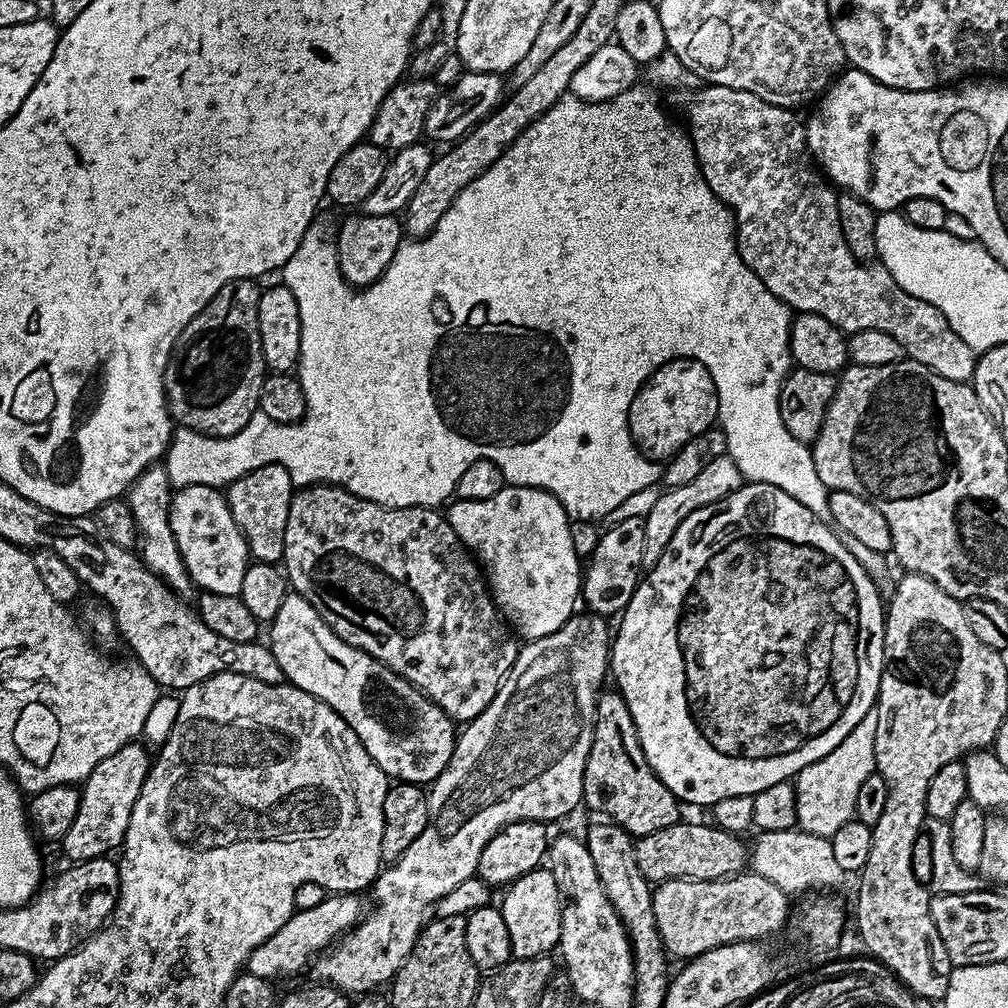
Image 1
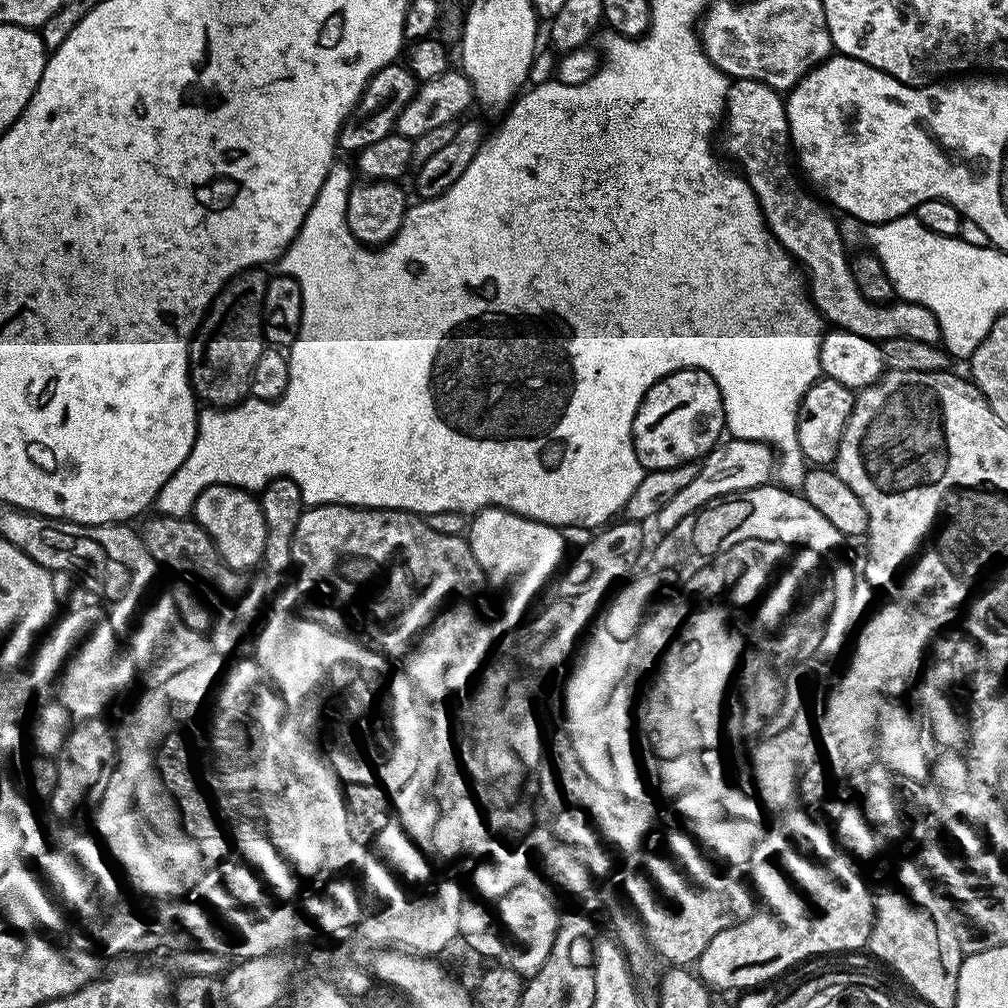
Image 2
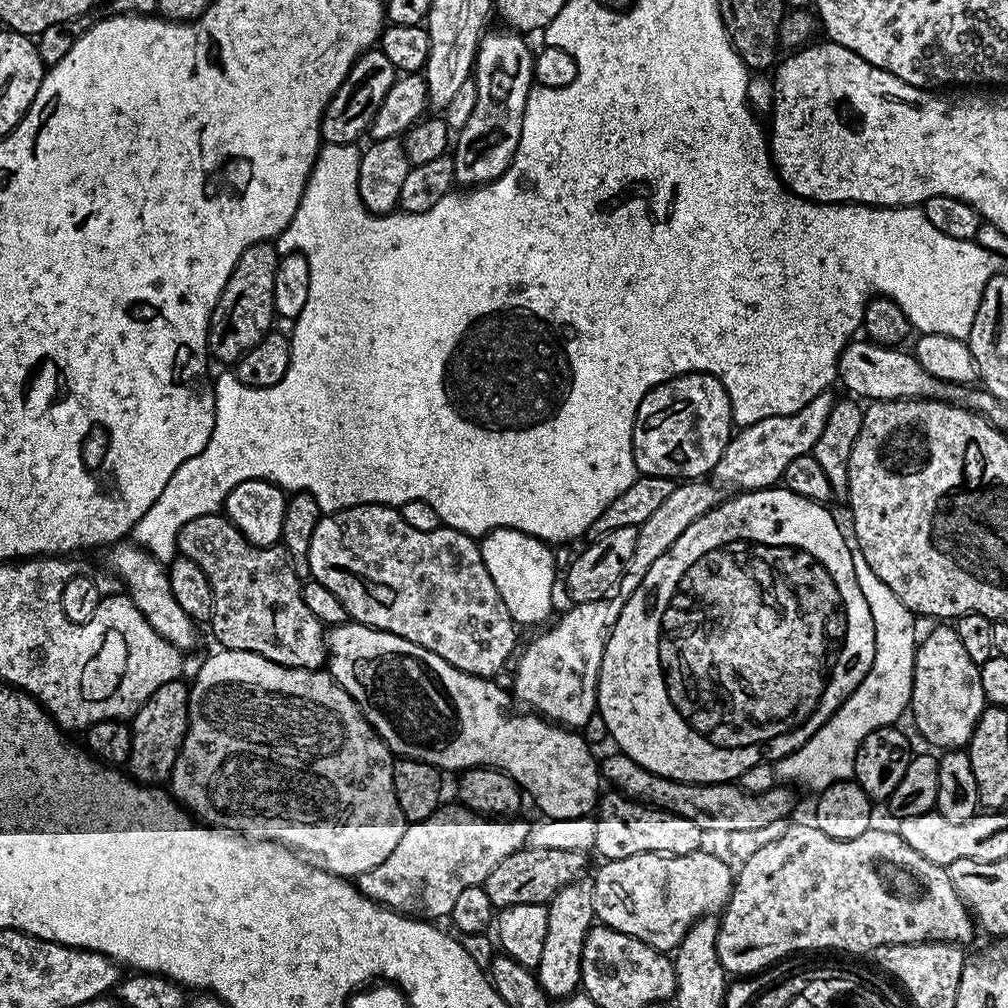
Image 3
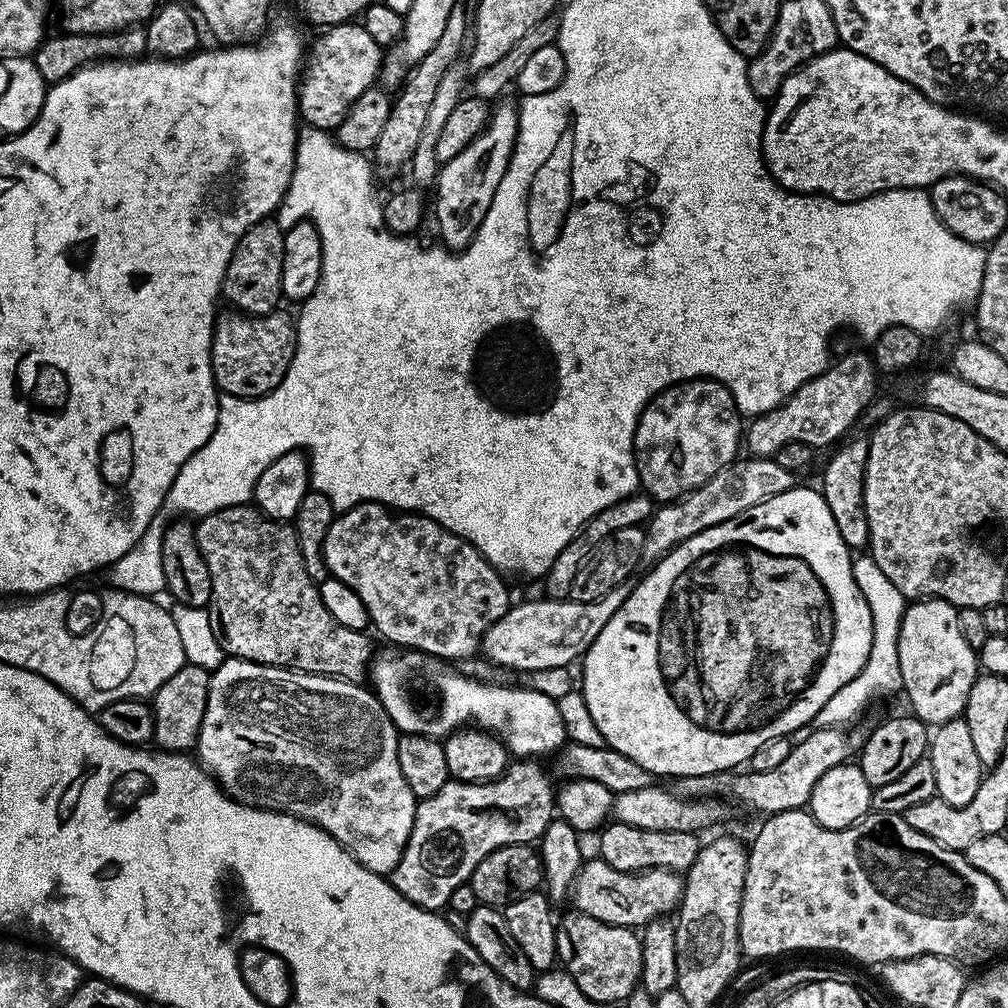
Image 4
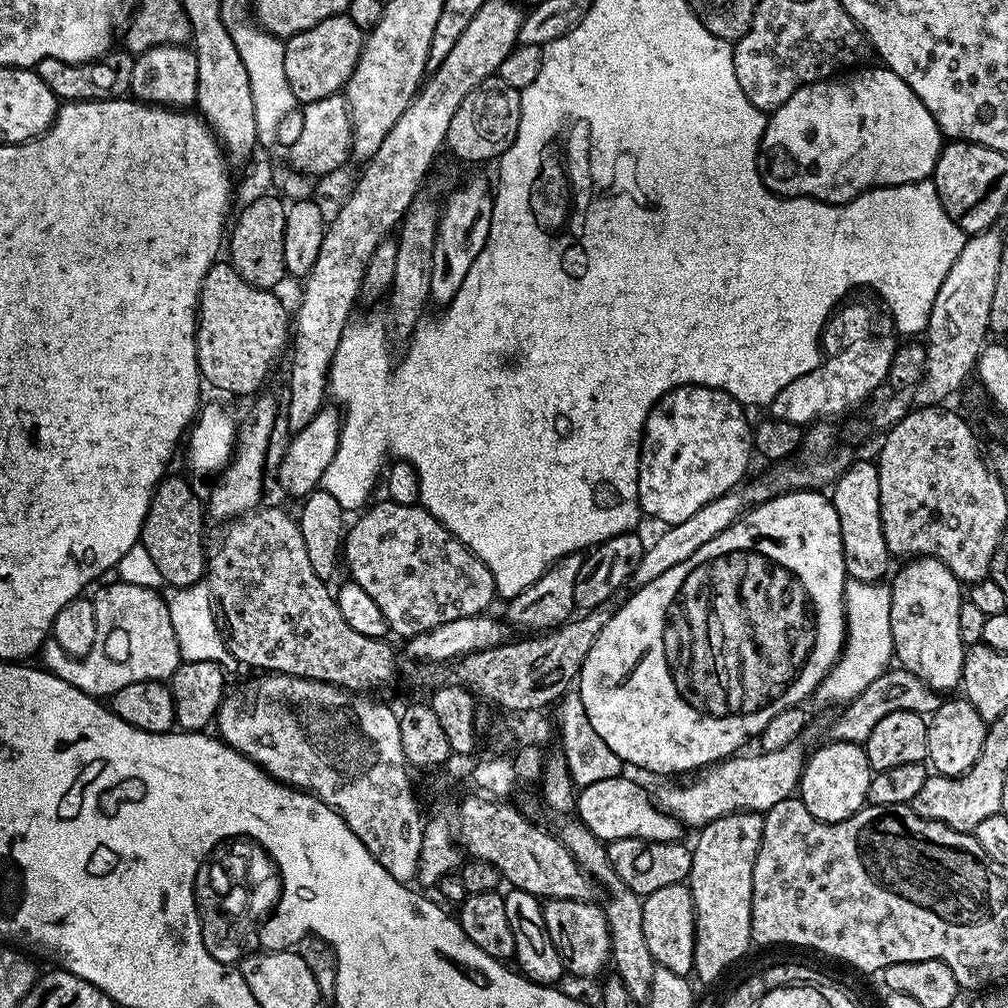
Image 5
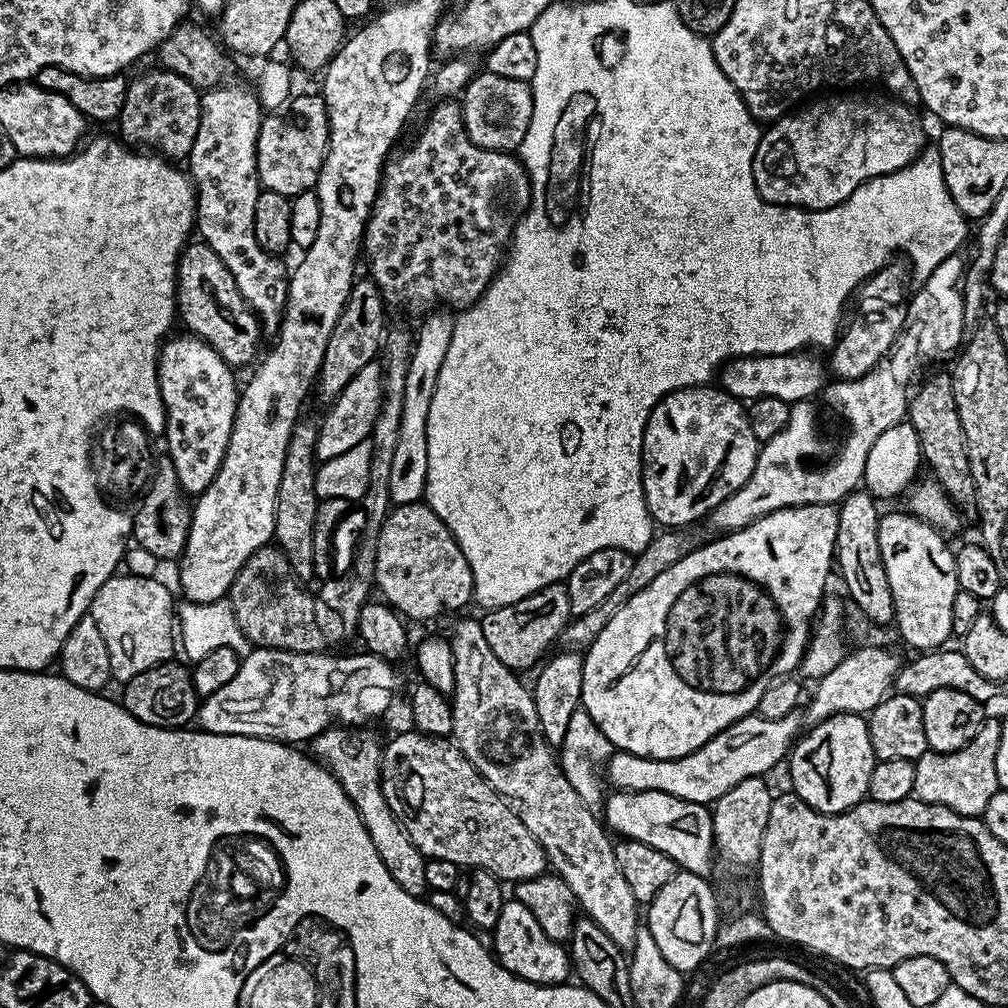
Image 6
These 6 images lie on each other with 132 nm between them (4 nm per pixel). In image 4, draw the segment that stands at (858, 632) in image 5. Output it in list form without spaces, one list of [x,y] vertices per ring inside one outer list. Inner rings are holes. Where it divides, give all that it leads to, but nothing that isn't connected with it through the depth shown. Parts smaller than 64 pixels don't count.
[[[862,554],[853,559],[852,573],[858,588],[862,590],[863,596],[870,606],[871,612],[871,656],[867,659],[867,664],[862,668],[858,675],[850,682],[842,686],[834,697],[822,706],[822,710],[813,718],[810,724],[799,727],[792,732],[789,740],[792,744],[802,742],[803,739],[810,738],[816,729],[830,728],[847,725],[846,722],[855,718],[868,702],[878,694],[899,693],[903,689],[901,682],[901,667],[898,664],[898,630],[901,628],[901,620],[904,617],[904,611],[908,602],[906,597],[901,594],[890,578],[882,570],[878,569],[878,564],[874,562],[871,555]],[[862,556],[862,557],[860,557]]]

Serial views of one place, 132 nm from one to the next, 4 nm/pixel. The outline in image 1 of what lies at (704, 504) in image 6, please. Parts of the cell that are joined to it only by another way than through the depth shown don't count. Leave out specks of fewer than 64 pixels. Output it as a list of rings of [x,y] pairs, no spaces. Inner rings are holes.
[[[697,360],[666,362],[640,388],[640,395],[630,402],[628,429],[643,456],[657,462],[675,456],[686,442],[717,423],[720,414],[718,390],[710,370]]]

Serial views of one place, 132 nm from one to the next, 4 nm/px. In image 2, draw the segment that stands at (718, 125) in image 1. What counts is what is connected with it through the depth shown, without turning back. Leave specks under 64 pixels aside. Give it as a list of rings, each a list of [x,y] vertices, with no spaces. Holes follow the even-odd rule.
[[[732,80],[723,128],[728,135],[728,152],[740,163],[739,171],[760,199],[760,209],[773,238],[806,273],[806,291],[817,312],[829,325],[850,334],[862,334],[862,338],[877,342],[890,338],[910,338],[939,345],[942,337],[938,320],[928,308],[907,302],[872,304],[864,297],[862,290],[858,290],[849,257],[844,257],[844,240],[840,237],[835,218],[831,216],[833,213],[811,191],[803,192],[796,181],[797,173],[790,159],[784,101],[781,93],[762,82]]]

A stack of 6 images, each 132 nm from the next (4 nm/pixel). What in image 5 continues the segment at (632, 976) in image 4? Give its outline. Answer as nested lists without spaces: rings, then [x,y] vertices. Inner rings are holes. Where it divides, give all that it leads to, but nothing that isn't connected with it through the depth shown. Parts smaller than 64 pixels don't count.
[[[544,900],[544,917],[546,930],[550,934],[550,942],[558,950],[558,958],[562,958],[565,973],[572,976],[596,976],[604,967],[609,967],[612,959],[610,930],[606,922],[603,907],[592,900]]]

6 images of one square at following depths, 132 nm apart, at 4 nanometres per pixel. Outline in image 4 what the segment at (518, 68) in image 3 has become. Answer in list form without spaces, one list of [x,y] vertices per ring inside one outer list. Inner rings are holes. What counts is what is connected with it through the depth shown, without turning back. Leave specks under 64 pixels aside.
[[[501,99],[500,105],[491,109],[488,124],[458,154],[458,158],[450,158],[440,169],[440,175],[434,181],[436,188],[436,220],[440,223],[440,236],[443,247],[449,250],[462,250],[478,234],[478,226],[486,218],[486,210],[490,210],[490,202],[494,202],[494,194],[502,182],[516,145],[516,127],[520,121],[520,113],[515,103]]]

